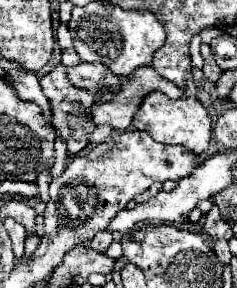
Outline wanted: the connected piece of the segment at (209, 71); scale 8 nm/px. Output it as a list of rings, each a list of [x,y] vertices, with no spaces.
[[[202,44],[202,56],[204,56],[204,68],[202,68],[204,76],[206,76],[210,82],[216,82],[216,80],[220,78],[220,68],[218,68],[218,64],[214,62],[214,54],[212,54],[212,50],[210,50],[208,44]]]

